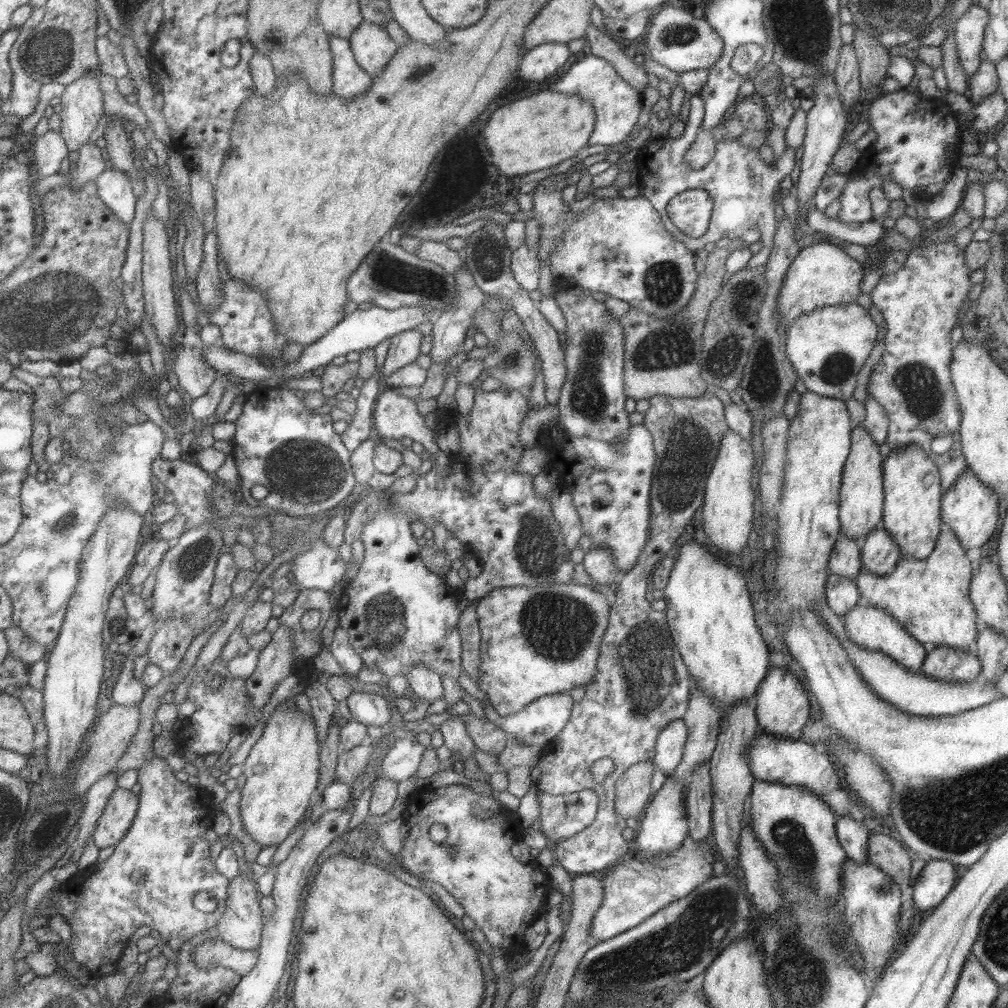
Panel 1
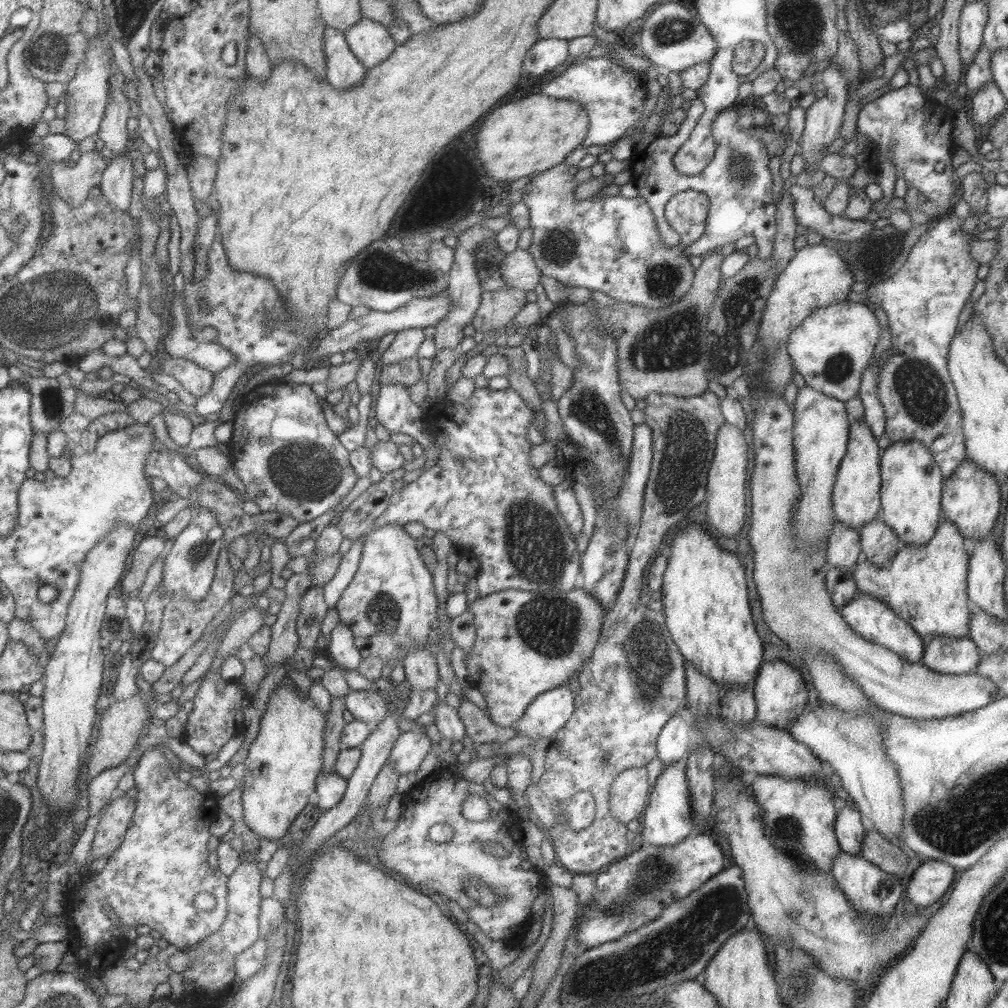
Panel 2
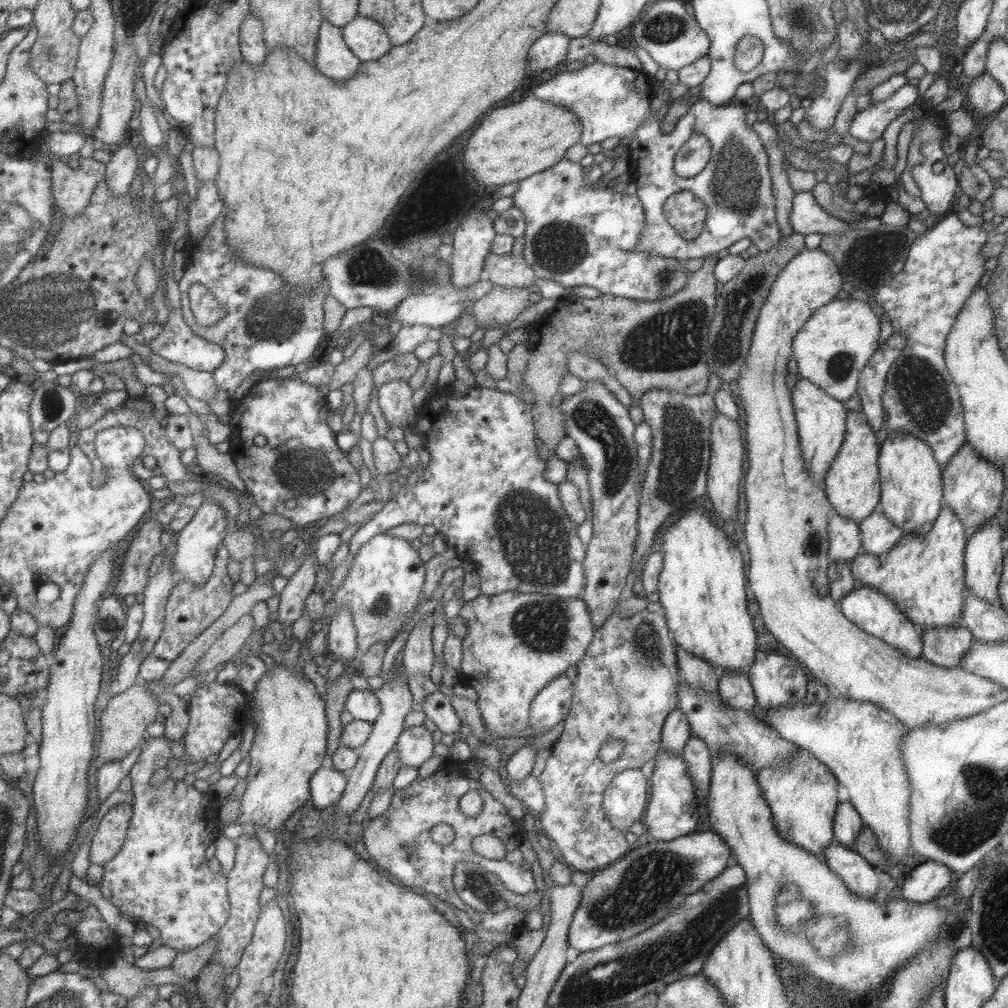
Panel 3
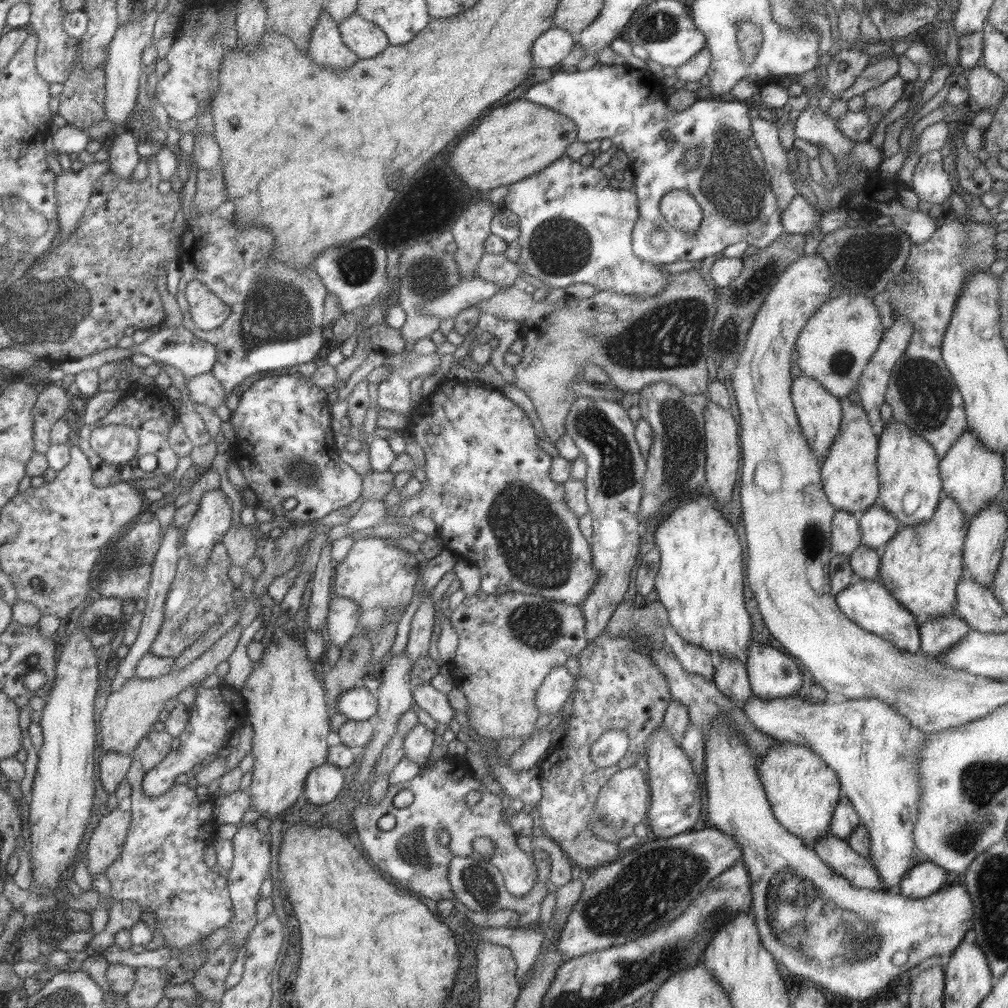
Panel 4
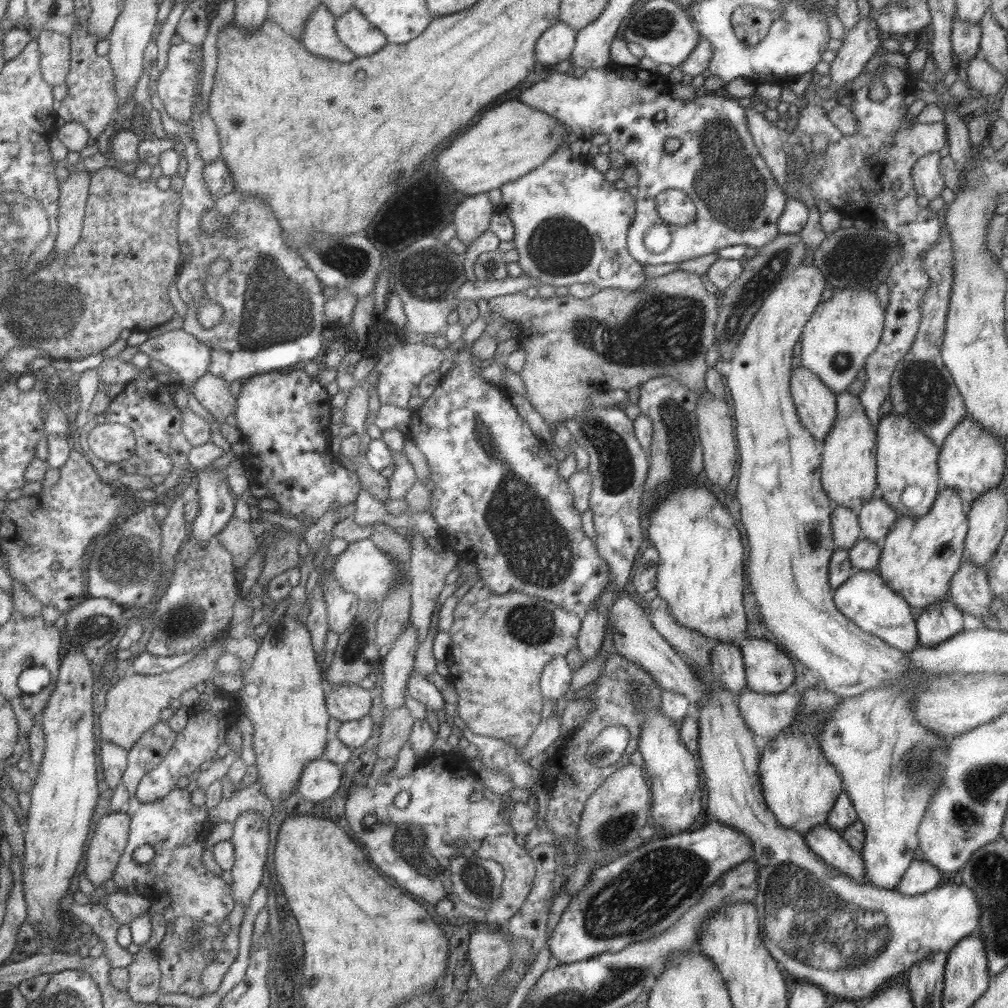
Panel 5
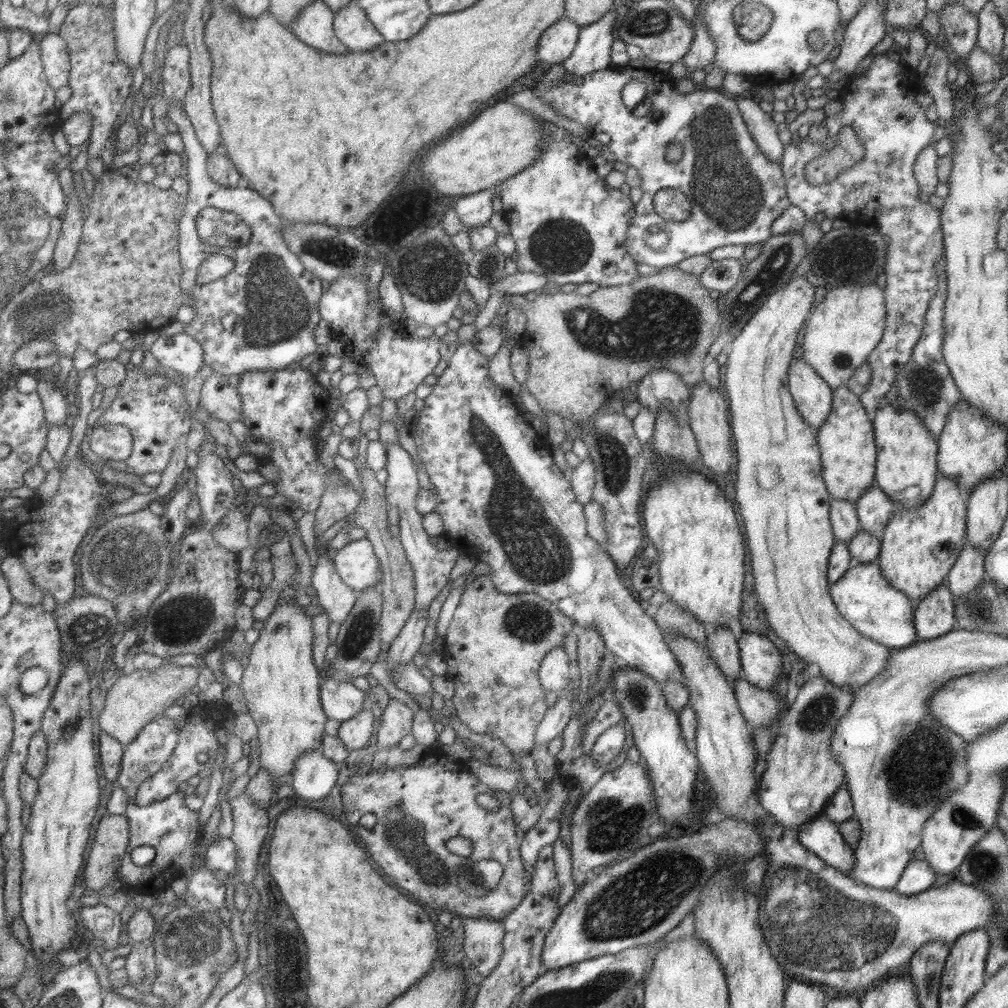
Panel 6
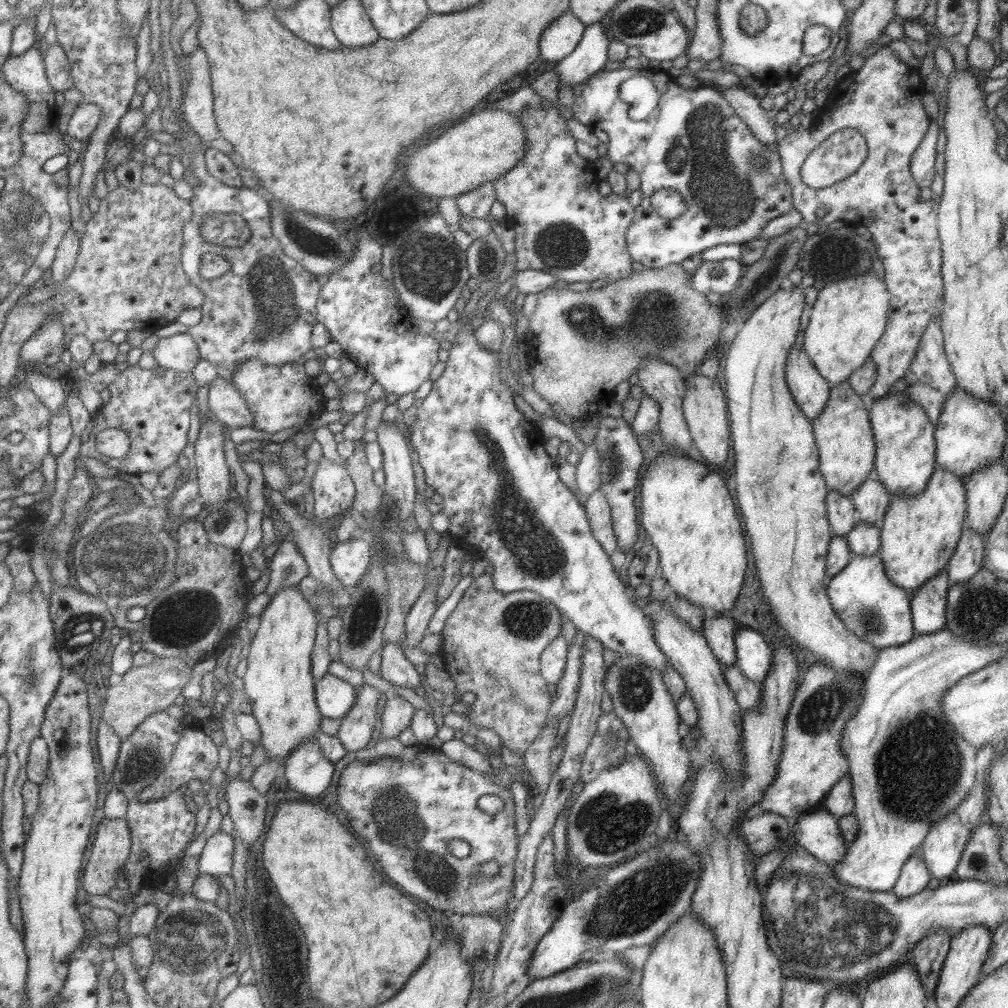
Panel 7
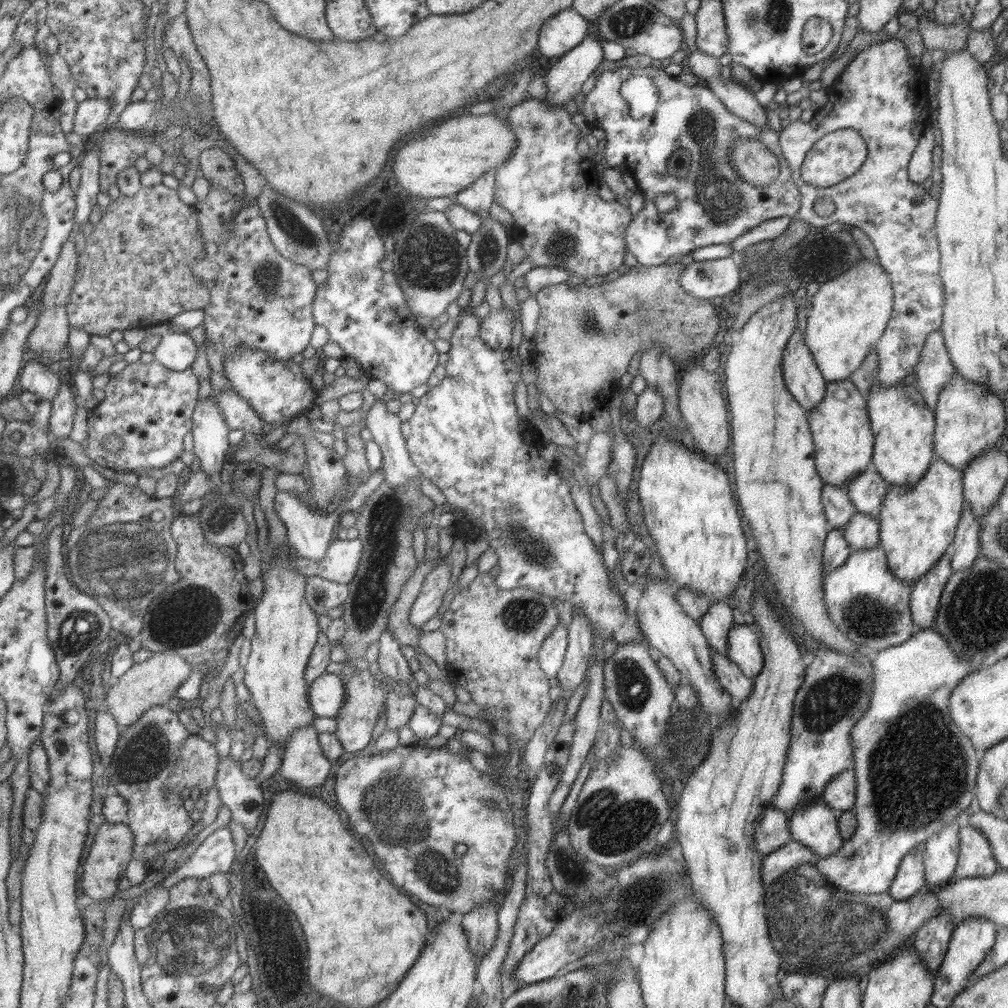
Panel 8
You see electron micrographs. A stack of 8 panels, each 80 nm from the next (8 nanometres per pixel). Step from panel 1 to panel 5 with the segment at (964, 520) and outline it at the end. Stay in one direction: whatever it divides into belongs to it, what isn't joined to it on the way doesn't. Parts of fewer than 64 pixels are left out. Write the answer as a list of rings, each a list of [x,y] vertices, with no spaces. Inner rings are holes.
[[[966,416],[959,420],[955,430],[947,434],[938,449],[936,460],[938,475],[945,487],[955,491],[965,504],[971,504],[984,490],[997,486],[1001,482],[1001,474],[1005,470],[1005,450],[1000,440],[979,428],[977,421]]]

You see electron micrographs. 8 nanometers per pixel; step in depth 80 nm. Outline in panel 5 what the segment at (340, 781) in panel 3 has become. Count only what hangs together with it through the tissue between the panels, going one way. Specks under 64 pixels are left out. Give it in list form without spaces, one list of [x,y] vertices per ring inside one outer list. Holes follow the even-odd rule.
[[[323,754],[307,762],[297,782],[297,793],[309,802],[323,802],[334,794],[342,778],[341,765],[327,760]]]

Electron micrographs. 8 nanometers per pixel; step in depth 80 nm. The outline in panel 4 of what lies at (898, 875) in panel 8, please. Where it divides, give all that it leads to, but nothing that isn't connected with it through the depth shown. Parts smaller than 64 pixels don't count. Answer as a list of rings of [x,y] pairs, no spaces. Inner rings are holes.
[[[931,861],[913,865],[898,882],[899,892],[909,898],[921,898],[937,892],[945,884],[948,872]]]

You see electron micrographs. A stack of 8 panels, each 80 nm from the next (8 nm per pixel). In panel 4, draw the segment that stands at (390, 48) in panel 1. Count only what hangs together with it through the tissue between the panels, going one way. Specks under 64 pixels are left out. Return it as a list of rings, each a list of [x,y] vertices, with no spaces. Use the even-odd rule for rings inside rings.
[[[356,10],[337,25],[343,44],[355,53],[357,59],[373,58],[390,45],[383,30],[361,18]]]

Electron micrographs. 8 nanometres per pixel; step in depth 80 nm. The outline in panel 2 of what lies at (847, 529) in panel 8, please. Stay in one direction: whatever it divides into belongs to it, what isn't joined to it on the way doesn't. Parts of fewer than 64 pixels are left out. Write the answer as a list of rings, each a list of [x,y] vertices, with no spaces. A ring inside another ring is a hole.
[[[941,517],[926,543],[905,543],[883,568],[875,567],[867,559],[859,559],[851,572],[858,592],[886,602],[921,638],[931,638],[933,634],[959,638],[968,636],[967,623],[972,608],[966,593],[967,561],[963,535],[954,522]]]

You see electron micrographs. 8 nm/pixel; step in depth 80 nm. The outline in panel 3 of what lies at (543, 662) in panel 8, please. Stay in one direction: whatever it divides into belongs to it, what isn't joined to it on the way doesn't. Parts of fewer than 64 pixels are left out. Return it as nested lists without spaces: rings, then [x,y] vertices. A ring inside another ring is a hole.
[[[565,673],[555,675],[539,690],[530,704],[528,726],[533,730],[532,736],[551,729],[565,718],[570,707],[571,693],[572,682]]]

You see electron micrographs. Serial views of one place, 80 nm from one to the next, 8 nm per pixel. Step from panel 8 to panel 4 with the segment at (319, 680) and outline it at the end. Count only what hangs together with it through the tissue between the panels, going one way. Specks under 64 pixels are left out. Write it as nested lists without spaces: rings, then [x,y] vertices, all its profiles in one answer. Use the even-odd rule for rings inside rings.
[[[361,684],[341,692],[335,701],[334,712],[342,714],[347,720],[374,720],[378,700],[374,692]]]

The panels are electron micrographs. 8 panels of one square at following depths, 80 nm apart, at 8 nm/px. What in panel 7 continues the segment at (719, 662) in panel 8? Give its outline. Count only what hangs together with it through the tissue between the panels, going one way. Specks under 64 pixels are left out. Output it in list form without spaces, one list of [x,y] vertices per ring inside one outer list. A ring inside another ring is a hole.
[[[722,664],[724,681],[734,694],[741,711],[756,709],[760,699],[760,685],[745,678],[736,665]]]

